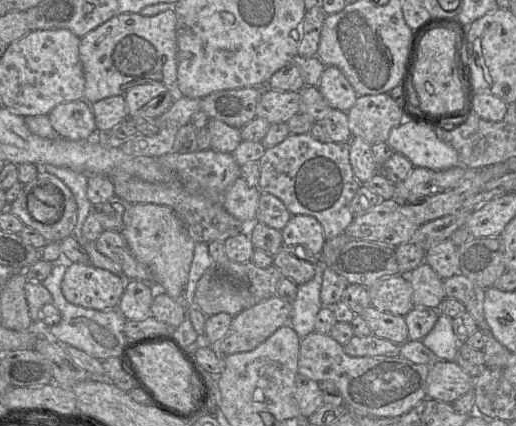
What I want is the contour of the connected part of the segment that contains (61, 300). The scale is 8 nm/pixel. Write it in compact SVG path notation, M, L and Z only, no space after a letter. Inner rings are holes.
M55 265L50 275L41 283L52 295L52 303L61 312L61 321L48 329L48 336L61 344L68 344L99 360L118 357L127 341L124 335L126 319L117 309L88 309L66 300L62 293L62 280L66 272L64 265Z

